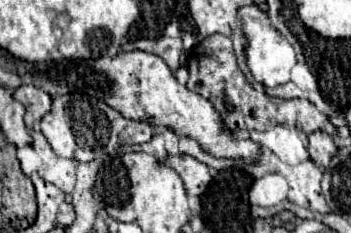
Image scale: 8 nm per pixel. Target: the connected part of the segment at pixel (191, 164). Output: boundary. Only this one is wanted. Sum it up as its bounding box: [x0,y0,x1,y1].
[165,155,211,195]

